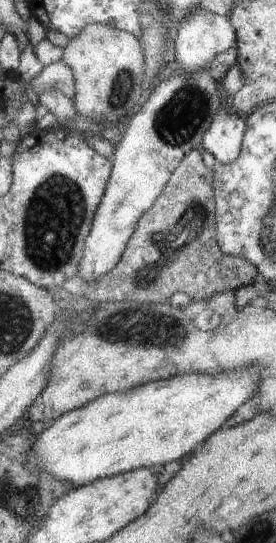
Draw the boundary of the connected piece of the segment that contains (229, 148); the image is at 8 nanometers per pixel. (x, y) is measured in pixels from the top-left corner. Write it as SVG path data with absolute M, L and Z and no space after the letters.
M222 111L215 117L204 136L202 146L220 164L234 164L241 156L247 132L246 119L238 114Z

